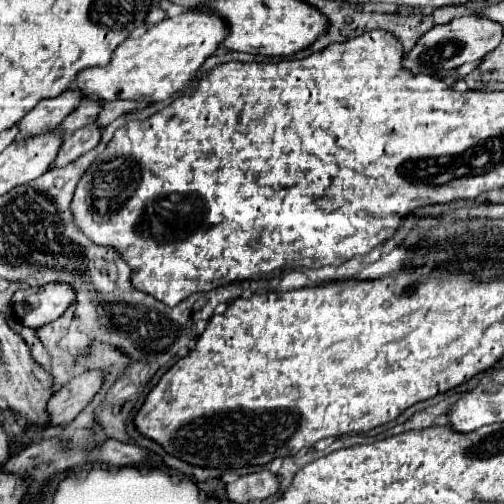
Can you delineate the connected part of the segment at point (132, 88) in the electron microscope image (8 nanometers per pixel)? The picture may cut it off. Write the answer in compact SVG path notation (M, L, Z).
M189 8L179 16L165 18L163 22L155 24L139 38L127 38L115 50L109 66L83 70L73 86L77 86L85 96L97 96L105 102L115 98L163 102L195 80L197 70L209 56L217 52L227 36L229 26L221 16L201 8Z

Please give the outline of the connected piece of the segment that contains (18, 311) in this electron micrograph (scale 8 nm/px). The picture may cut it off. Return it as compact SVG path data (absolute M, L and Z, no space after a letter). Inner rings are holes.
M49 282L45 286L17 290L11 310L21 324L39 328L59 318L75 302L75 298L77 292L67 282Z

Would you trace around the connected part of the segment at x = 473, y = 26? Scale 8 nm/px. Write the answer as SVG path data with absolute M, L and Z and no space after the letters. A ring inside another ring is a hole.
M457 16L447 24L433 26L429 34L423 34L417 46L405 56L403 66L409 68L413 74L443 74L443 70L451 70L463 66L465 62L475 62L495 50L503 38L503 28L499 22L491 22L483 16Z

